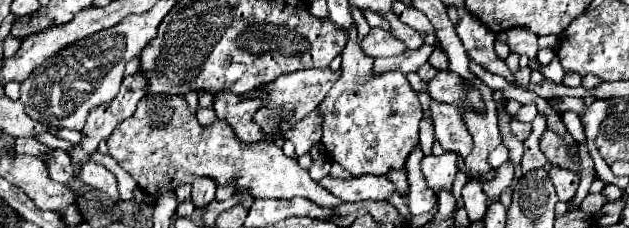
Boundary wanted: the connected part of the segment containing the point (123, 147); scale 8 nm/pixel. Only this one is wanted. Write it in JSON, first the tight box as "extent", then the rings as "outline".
{"extent":[107,94,341,208],"outline":[[[147,94],[147,96],[143,96],[143,100],[137,104],[137,112],[115,128],[115,132],[107,140],[107,146],[109,146],[109,154],[113,156],[113,160],[133,176],[133,180],[137,182],[139,188],[145,190],[145,194],[149,194],[153,198],[157,198],[165,192],[173,192],[181,184],[193,184],[195,176],[205,176],[205,178],[211,178],[217,186],[225,186],[225,184],[233,182],[235,190],[247,190],[253,198],[301,196],[301,198],[311,198],[315,204],[327,206],[327,208],[341,206],[339,198],[335,198],[331,192],[323,190],[323,186],[317,186],[317,182],[311,180],[309,172],[303,170],[297,164],[297,160],[285,156],[283,150],[279,146],[275,146],[275,142],[245,144],[237,138],[237,134],[233,132],[229,122],[219,120],[219,118],[215,118],[215,122],[211,126],[201,126],[197,116],[189,110],[183,94],[175,94],[175,96]]]}

